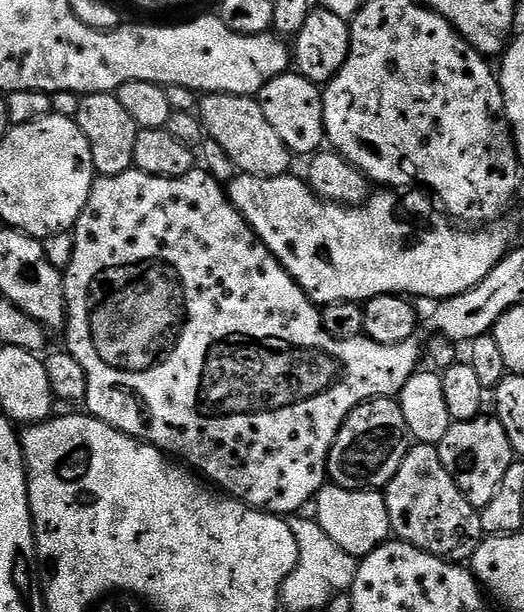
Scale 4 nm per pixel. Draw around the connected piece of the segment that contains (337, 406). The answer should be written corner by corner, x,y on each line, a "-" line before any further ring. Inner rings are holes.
134,169
120,175
96,178
89,201
74,225
73,234
73,261
69,261
69,269
62,272
67,302
65,347
73,357
77,357
77,361
81,361
81,369
85,369
85,377
89,381
86,410
121,433
132,435
142,443
151,443
168,456
178,457
188,468
194,469
200,476
208,475
203,477
216,488
223,487
219,489
240,499
248,507
257,507
261,511
284,517
302,512
299,510
306,503
308,506
328,482
327,458
351,410
371,399
398,396
405,381
409,381
409,377
420,370
418,338
401,345
377,345
377,341
366,337
338,339
330,335
323,324
320,308
280,265
277,257
269,253
245,217
241,217
227,196
224,184
202,169
190,171
185,173
185,177
176,179
153,177

